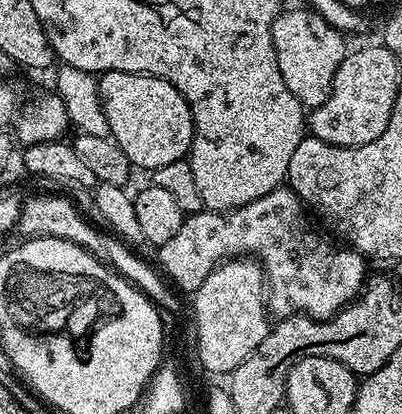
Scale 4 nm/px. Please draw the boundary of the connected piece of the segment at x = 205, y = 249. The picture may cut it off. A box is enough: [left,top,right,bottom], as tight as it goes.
[158,185,366,319]

